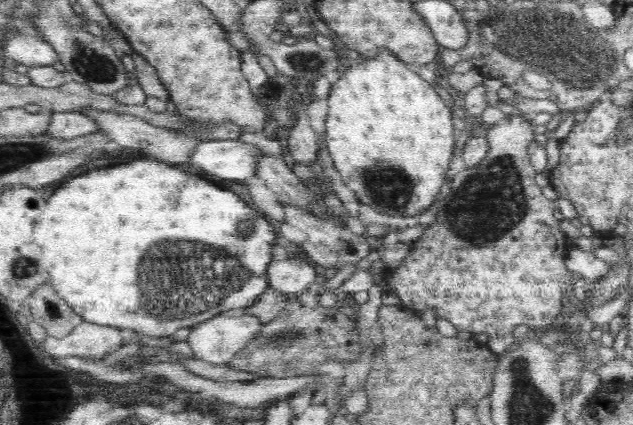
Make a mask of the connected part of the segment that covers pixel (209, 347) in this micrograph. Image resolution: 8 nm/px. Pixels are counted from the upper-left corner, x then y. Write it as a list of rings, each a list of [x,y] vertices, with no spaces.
[[[246,313],[217,315],[194,324],[186,341],[197,358],[223,365],[254,338],[262,324]]]

